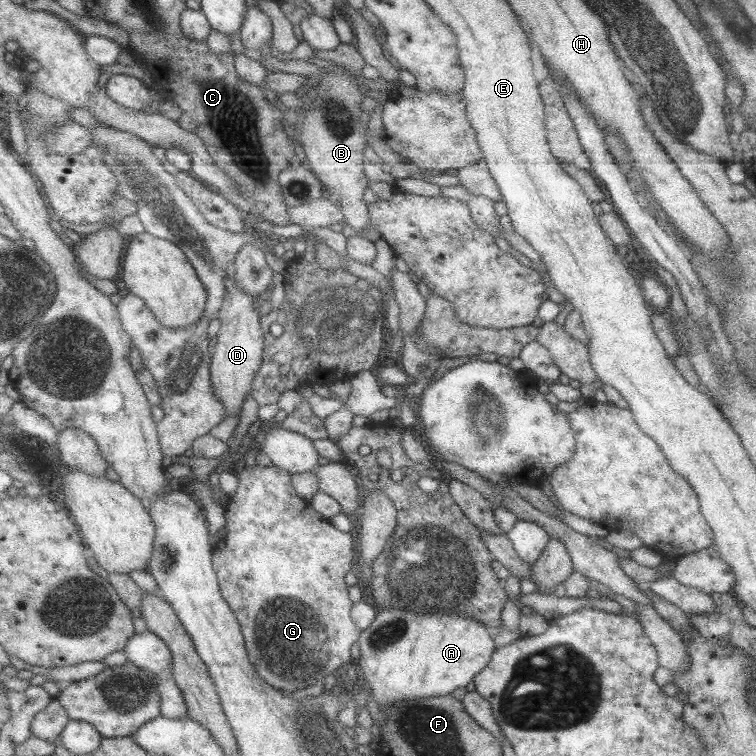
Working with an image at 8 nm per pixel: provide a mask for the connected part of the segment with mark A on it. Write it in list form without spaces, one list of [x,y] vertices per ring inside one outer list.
[[[397,607],[383,609],[377,615],[375,622],[367,630],[362,631],[358,642],[361,647],[359,672],[357,677],[352,679],[352,684],[361,691],[369,691],[384,716],[387,716],[387,709],[391,703],[403,702],[405,699],[449,695],[455,688],[463,688],[482,668],[485,668],[492,652],[496,649],[487,627],[470,616],[439,611],[416,613]]]

